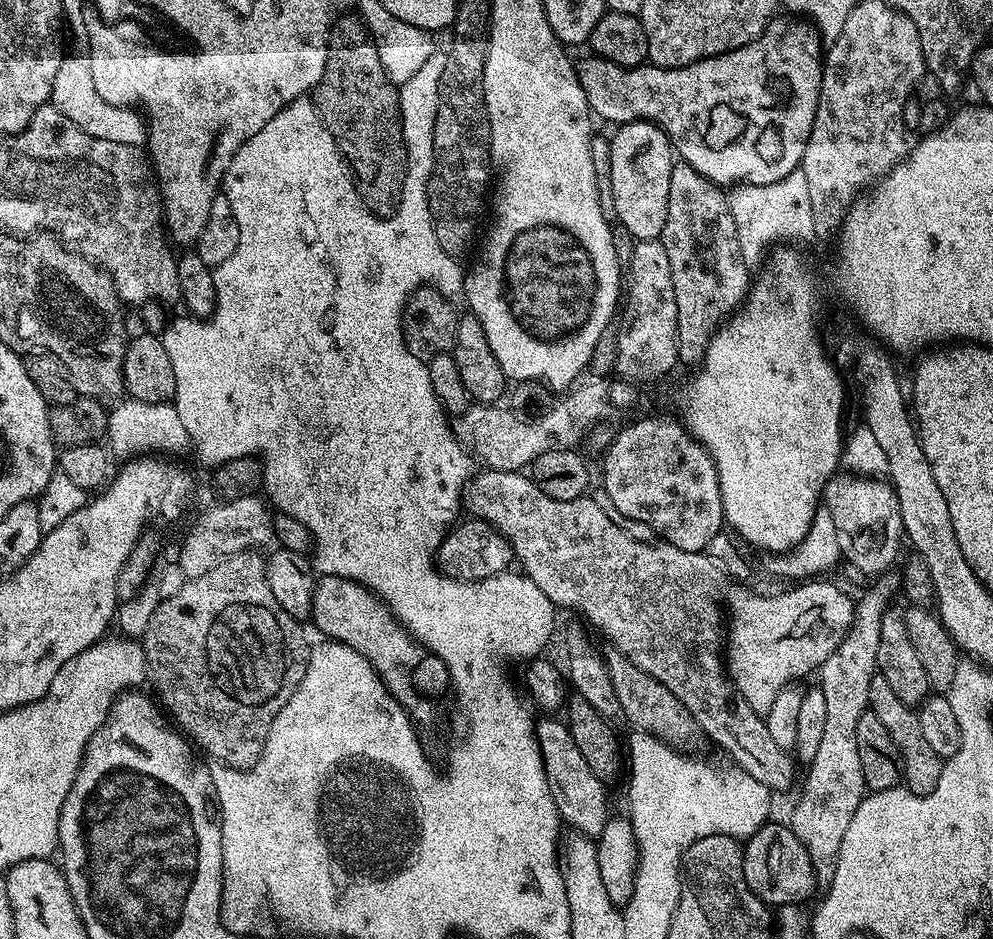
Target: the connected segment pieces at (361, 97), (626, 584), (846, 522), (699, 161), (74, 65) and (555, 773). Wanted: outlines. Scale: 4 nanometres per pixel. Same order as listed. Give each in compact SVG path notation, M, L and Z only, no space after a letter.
M345 14L339 17L328 33L328 61L314 89L314 108L327 135L336 139L336 147L354 177L356 191L364 199L364 205L379 217L391 216L400 205L404 171L408 165L400 121L400 89L386 74L378 58L378 50L372 44L368 29L359 15Z
M488 468L483 471L477 471L466 485L467 511L469 508L472 511L469 513L473 517L484 519L488 524L495 525L501 534L511 542L512 551L518 564L520 560L519 567L524 575L529 576L534 582L534 586L538 586L538 590L542 590L542 594L546 594L546 598L550 598L552 604L561 607L564 605L581 612L609 640L607 642L609 645L615 646L623 656L630 658L630 662L634 662L634 666L638 666L643 672L650 674L650 678L658 678L658 682L662 682L662 686L666 686L666 690L670 690L670 694L674 694L674 698L678 698L678 702L682 702L682 706L686 706L686 710L690 710L697 729L703 735L705 732L718 747L725 748L737 760L733 761L738 765L740 771L750 774L750 778L758 778L758 782L762 782L762 786L772 789L776 794L780 794L783 788L790 787L792 779L796 776L796 768L792 765L793 757L785 749L780 748L778 742L774 742L774 738L770 738L770 730L765 717L749 706L746 698L740 696L728 678L726 664L722 659L722 604L721 601L720 604L716 601L716 595L720 592L720 584L716 581L717 561L704 552L678 550L678 546L667 542L636 540L626 529L616 524L616 521L612 520L601 506L598 506L598 502L591 495L583 494L570 501L559 501L544 494L531 475L525 474L523 471L507 472L497 468Z
M840 472L828 481L822 500L834 521L841 557L864 574L885 573L904 540L898 496L891 483L879 477Z
M773 18L769 20L764 28L764 33L757 40L751 40L746 46L735 48L729 52L723 52L717 56L711 56L705 60L694 62L690 66L681 68L658 68L655 64L648 62L638 68L623 68L609 60L603 60L601 56L589 55L589 60L579 61L576 73L582 82L582 90L586 90L588 107L597 117L609 120L612 126L619 126L626 123L634 123L636 120L647 120L659 124L660 129L672 142L675 155L683 163L694 166L698 174L702 174L708 180L721 186L732 186L737 182L746 184L773 184L782 178L786 178L791 172L797 171L800 167L800 159L804 156L806 142L810 138L810 130L814 126L814 114L820 97L822 86L822 74L824 73L824 62L822 59L822 41L819 32L807 19L788 18L792 20L780 20Z
M65 55L61 59L58 74L54 74L50 103L59 112L66 114L66 118L70 118L70 122L74 122L74 126L86 130L86 134L90 134L94 138L106 138L106 142L122 142L137 146L145 143L145 117L135 107L106 102L106 98L102 98L102 94L98 94L98 90L94 90L94 82L90 82L90 66L87 55Z
M560 720L535 721L536 741L542 754L546 782L550 786L550 794L554 798L556 808L560 811L561 821L572 828L577 828L577 833L588 838L599 837L604 824L610 819L608 812L608 796L604 793L605 781L600 780L586 766L586 758L582 758L578 746L574 746L574 738L570 734L567 723Z

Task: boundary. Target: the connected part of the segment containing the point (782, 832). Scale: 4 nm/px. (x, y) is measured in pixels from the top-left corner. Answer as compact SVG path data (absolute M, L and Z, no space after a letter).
M769 822L761 825L752 836L747 837L742 851L744 880L748 884L748 889L769 906L795 904L817 885L806 848L802 846L802 842L798 842L787 823Z

